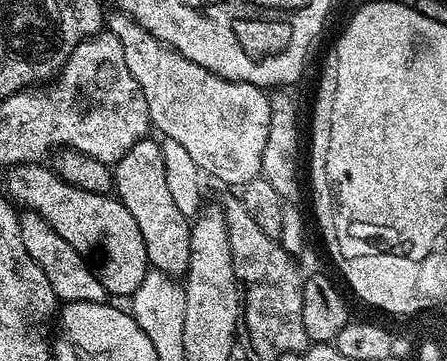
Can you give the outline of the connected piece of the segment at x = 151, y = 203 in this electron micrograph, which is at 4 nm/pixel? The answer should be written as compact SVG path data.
M154 138L136 142L124 158L113 165L114 187L117 199L136 218L140 234L144 238L146 259L151 269L164 272L168 276L181 277L190 265L191 221L176 207L168 191L168 177L164 174L164 154L161 143Z

